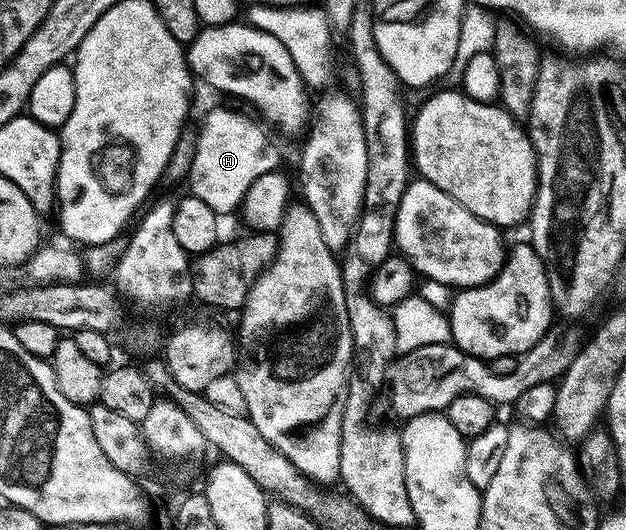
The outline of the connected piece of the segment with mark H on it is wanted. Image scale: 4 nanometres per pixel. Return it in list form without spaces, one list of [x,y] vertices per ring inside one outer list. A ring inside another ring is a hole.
[[[229,109],[211,110],[197,133],[195,159],[187,178],[190,194],[202,199],[218,215],[234,212],[251,183],[280,166],[279,151],[265,132],[258,120],[247,115]]]

